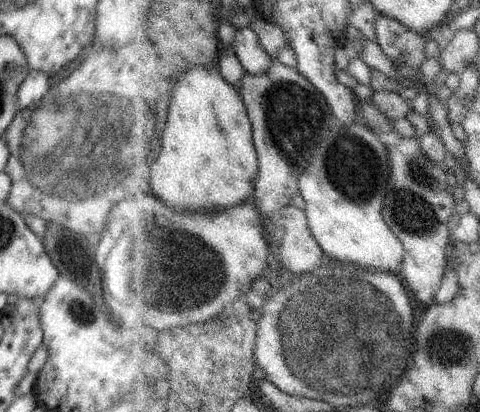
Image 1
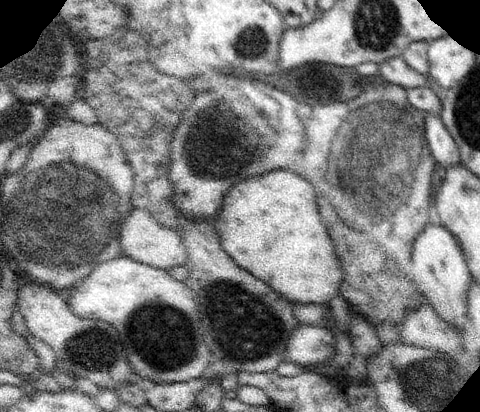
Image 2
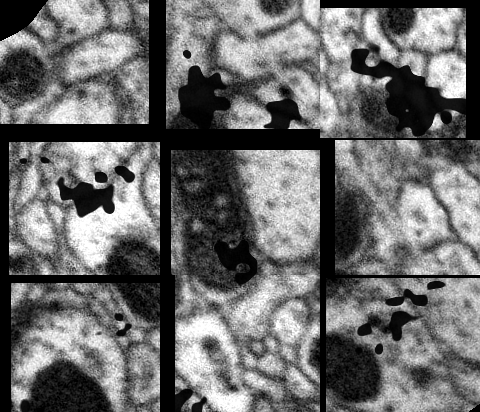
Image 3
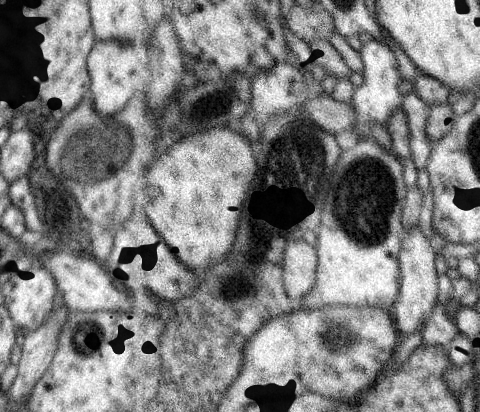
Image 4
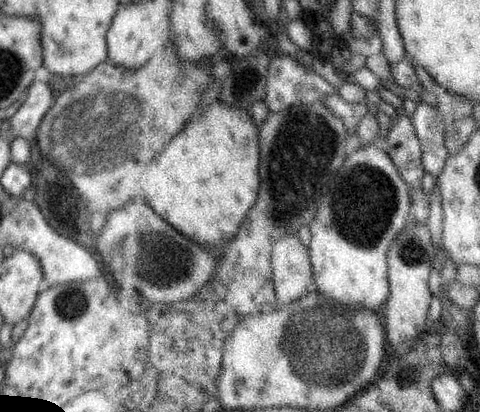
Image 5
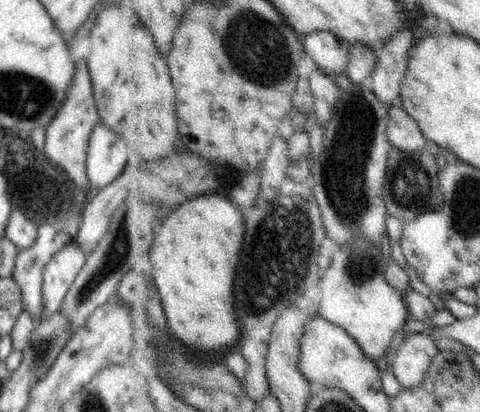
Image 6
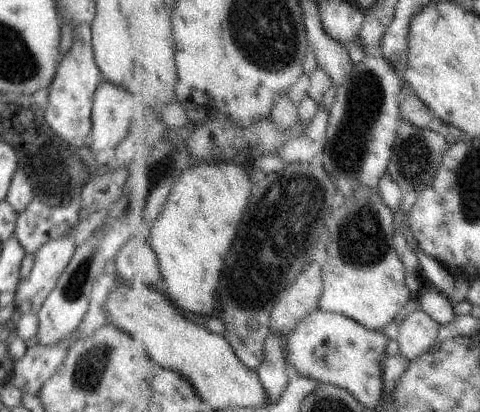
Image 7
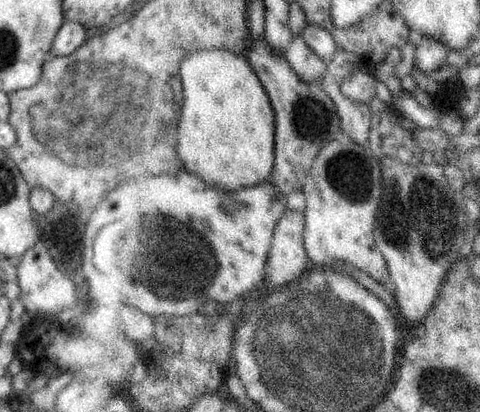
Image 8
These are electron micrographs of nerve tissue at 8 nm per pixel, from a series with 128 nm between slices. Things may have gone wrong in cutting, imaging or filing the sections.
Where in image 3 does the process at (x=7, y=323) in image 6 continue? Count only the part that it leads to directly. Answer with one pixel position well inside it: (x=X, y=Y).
(x=373, y=32)

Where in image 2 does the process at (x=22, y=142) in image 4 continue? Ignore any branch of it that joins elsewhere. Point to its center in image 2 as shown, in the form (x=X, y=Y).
(x=443, y=150)

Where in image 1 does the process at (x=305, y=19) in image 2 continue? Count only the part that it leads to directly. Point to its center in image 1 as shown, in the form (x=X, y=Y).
(x=22, y=333)

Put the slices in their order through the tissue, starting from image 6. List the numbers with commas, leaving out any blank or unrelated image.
6, 7, 3, 4, 5, 2, 1, 8

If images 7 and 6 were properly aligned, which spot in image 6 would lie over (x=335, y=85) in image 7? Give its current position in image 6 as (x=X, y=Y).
(x=328, y=100)

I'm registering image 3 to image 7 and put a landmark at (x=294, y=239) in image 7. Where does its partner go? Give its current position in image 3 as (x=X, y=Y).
(x=188, y=225)

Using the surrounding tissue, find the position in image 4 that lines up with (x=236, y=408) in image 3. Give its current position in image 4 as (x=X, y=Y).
(x=378, y=57)

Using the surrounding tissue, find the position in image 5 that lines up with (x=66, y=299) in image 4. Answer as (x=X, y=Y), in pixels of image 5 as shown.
(x=56, y=276)

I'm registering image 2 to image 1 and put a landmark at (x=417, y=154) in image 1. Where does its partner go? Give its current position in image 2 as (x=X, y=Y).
(x=140, y=396)

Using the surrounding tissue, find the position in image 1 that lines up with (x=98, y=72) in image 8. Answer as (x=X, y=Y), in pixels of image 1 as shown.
(x=75, y=102)

